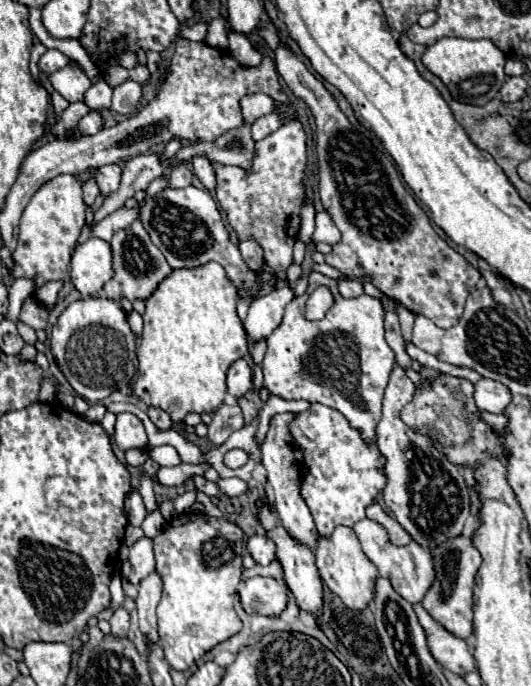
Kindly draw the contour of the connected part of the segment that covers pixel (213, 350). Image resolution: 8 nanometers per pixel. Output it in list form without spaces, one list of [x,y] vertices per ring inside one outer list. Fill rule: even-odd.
[[[218,263],[172,271],[146,301],[134,395],[148,407],[164,409],[174,423],[184,423],[188,413],[214,413],[224,403],[228,367],[248,355],[236,303],[236,287]]]

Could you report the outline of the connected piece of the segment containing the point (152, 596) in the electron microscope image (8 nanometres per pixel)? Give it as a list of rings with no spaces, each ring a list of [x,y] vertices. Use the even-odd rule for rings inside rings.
[[[154,569],[152,575],[148,575],[140,583],[138,597],[136,597],[138,617],[140,617],[140,631],[144,635],[148,635],[152,641],[158,639],[158,631],[156,631],[156,607],[160,603],[160,595],[162,595],[162,583],[160,583],[158,571]]]

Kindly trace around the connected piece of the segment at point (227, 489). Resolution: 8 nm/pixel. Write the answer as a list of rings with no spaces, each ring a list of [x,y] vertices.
[[[218,479],[218,487],[228,497],[236,497],[248,491],[248,485],[242,479],[240,481],[238,479]]]

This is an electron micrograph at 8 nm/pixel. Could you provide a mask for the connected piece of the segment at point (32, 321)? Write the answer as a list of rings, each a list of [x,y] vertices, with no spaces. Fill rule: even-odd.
[[[26,299],[24,301],[22,313],[20,313],[20,321],[30,325],[32,329],[44,329],[46,327],[46,319],[48,319],[48,309],[46,307],[42,307],[36,299]]]

